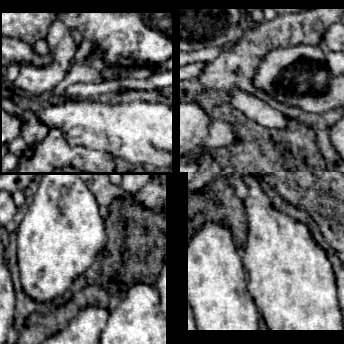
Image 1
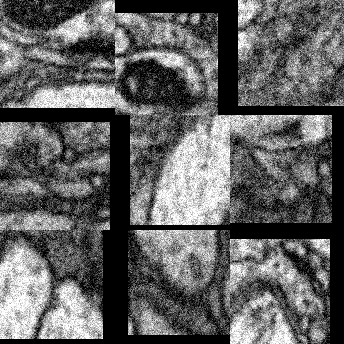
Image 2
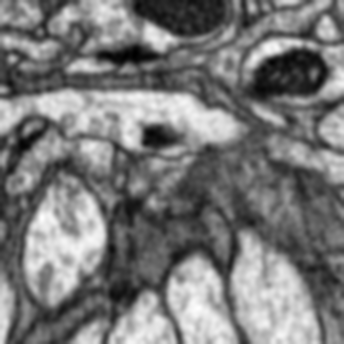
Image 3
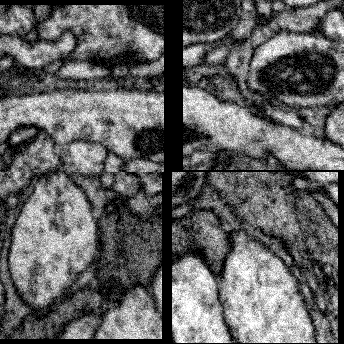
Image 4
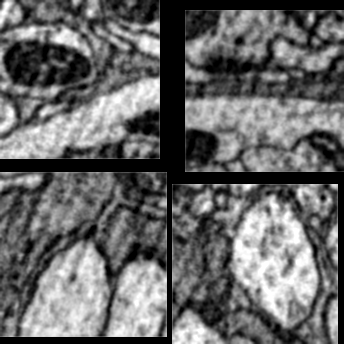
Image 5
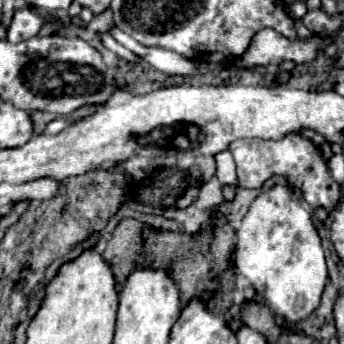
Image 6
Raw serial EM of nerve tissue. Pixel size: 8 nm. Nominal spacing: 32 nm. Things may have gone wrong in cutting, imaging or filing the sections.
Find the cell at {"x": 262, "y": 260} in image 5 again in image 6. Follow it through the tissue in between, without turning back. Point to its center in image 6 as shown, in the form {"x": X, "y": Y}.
{"x": 277, "y": 248}

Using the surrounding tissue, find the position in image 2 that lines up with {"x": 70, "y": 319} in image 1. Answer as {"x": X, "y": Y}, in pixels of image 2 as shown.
{"x": 165, "y": 307}

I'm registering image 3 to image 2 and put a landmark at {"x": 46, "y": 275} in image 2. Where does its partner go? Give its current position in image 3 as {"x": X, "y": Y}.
{"x": 170, "y": 281}

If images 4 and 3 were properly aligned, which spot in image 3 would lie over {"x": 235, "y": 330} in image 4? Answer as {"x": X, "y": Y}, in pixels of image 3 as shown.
{"x": 242, "y": 332}

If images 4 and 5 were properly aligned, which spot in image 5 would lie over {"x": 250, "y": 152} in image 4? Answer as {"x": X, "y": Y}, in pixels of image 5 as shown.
{"x": 91, "y": 141}

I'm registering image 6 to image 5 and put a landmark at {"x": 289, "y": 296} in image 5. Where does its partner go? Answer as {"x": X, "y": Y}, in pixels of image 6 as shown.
{"x": 295, "y": 285}

